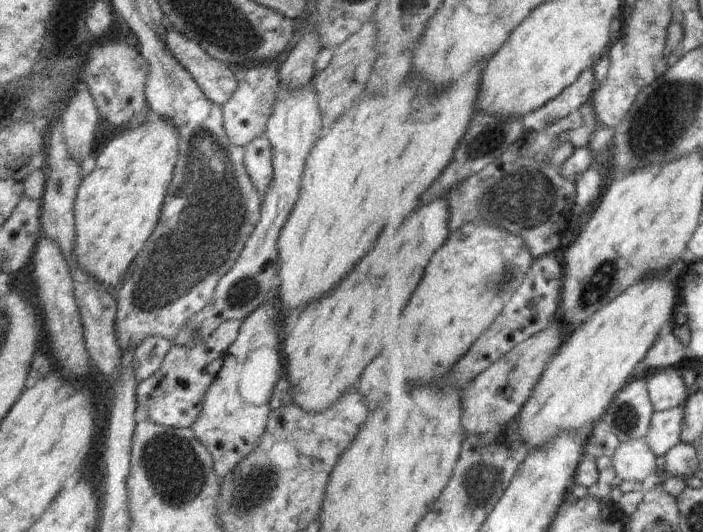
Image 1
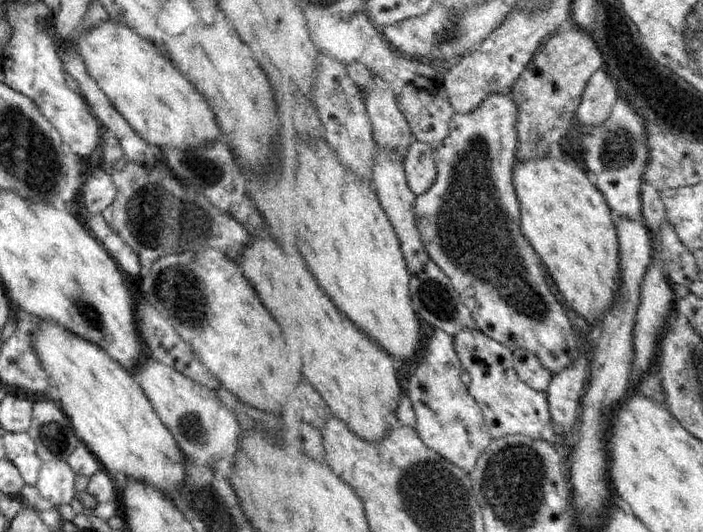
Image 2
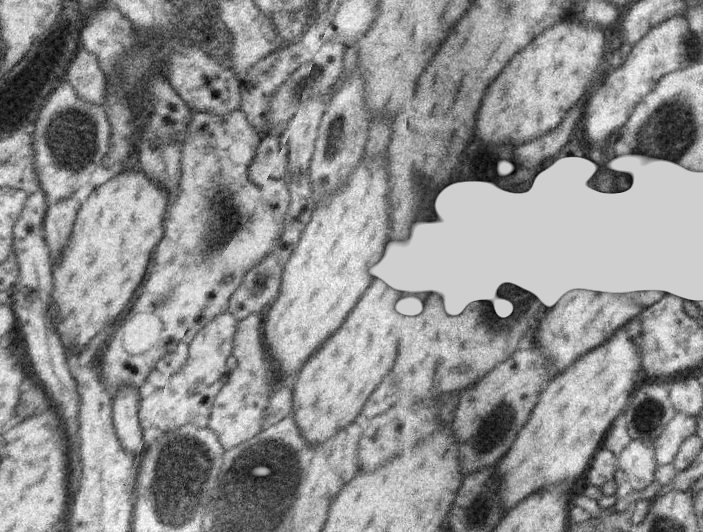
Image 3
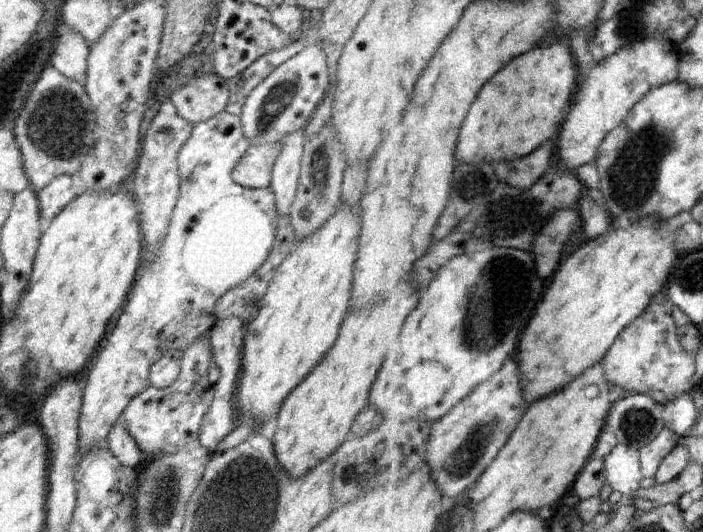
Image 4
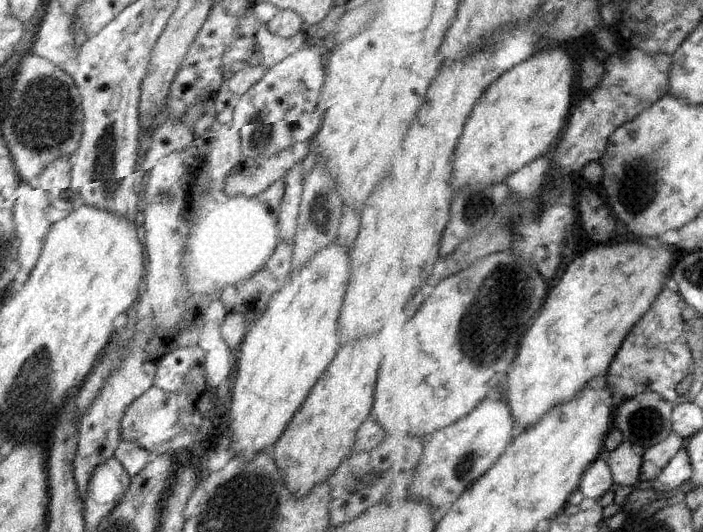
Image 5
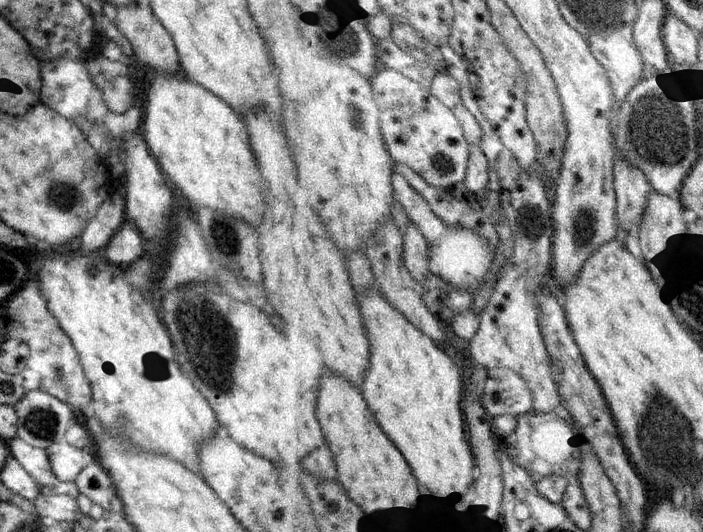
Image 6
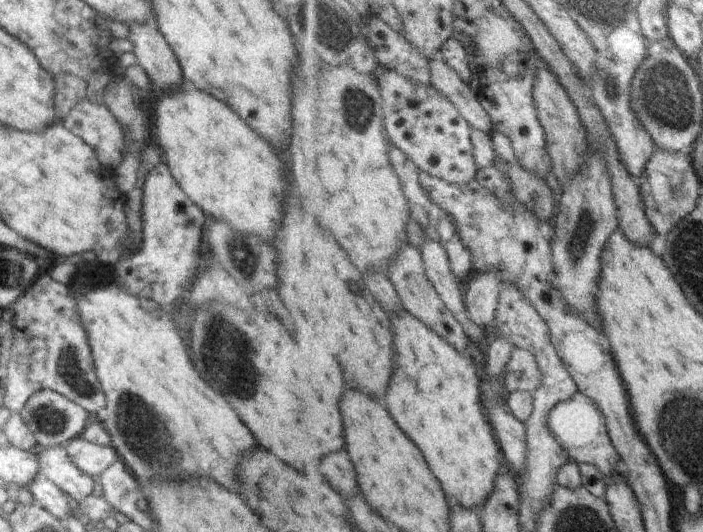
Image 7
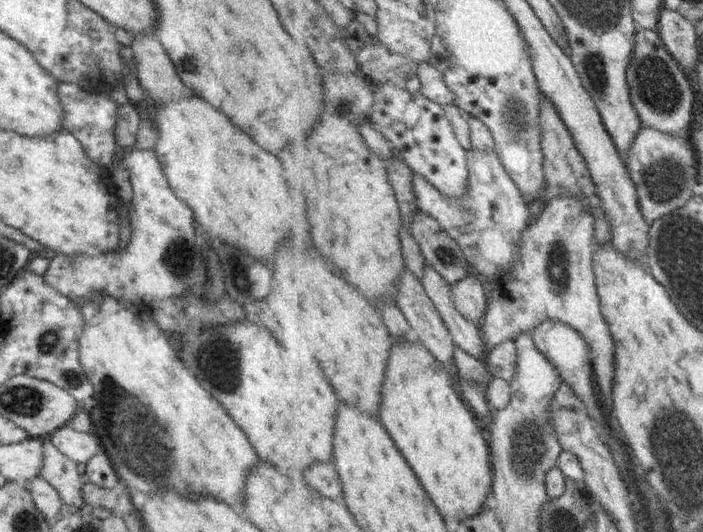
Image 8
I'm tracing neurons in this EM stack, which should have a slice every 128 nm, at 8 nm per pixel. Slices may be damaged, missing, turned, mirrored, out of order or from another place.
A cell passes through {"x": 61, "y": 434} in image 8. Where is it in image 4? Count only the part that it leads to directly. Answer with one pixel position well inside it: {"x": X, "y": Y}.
{"x": 625, "y": 467}

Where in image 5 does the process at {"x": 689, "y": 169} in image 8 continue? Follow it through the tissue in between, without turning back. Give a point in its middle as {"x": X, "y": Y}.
{"x": 32, "y": 208}

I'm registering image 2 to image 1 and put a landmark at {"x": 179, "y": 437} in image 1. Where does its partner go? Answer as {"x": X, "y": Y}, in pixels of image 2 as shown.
{"x": 505, "y": 445}

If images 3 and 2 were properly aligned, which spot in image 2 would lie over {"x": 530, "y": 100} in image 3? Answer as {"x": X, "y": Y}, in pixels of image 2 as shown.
{"x": 162, "y": 121}

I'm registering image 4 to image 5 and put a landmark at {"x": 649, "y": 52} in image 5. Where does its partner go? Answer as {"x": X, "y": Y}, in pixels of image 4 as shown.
{"x": 644, "y": 54}

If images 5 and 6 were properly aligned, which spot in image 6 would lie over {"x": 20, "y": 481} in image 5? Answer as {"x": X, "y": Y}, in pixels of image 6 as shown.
{"x": 667, "y": 510}

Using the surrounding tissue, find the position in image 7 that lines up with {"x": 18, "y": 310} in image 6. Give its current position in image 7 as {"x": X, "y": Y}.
{"x": 30, "y": 313}

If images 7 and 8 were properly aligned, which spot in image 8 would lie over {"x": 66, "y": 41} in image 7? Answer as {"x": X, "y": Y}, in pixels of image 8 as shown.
{"x": 55, "y": 30}

